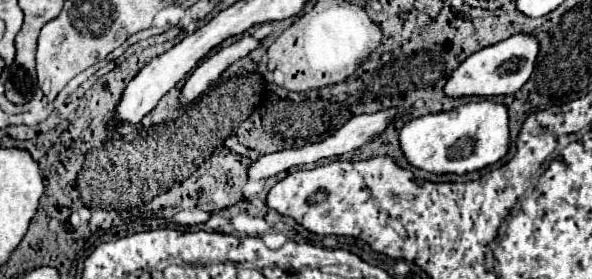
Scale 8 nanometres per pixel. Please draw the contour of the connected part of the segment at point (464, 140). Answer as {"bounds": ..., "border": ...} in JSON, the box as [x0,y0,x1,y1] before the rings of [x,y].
{"bounds":[399,99,509,173],"border":[[[483,99],[407,121],[399,131],[401,149],[413,167],[429,173],[469,173],[497,163],[509,149],[509,113],[505,103]]]}

